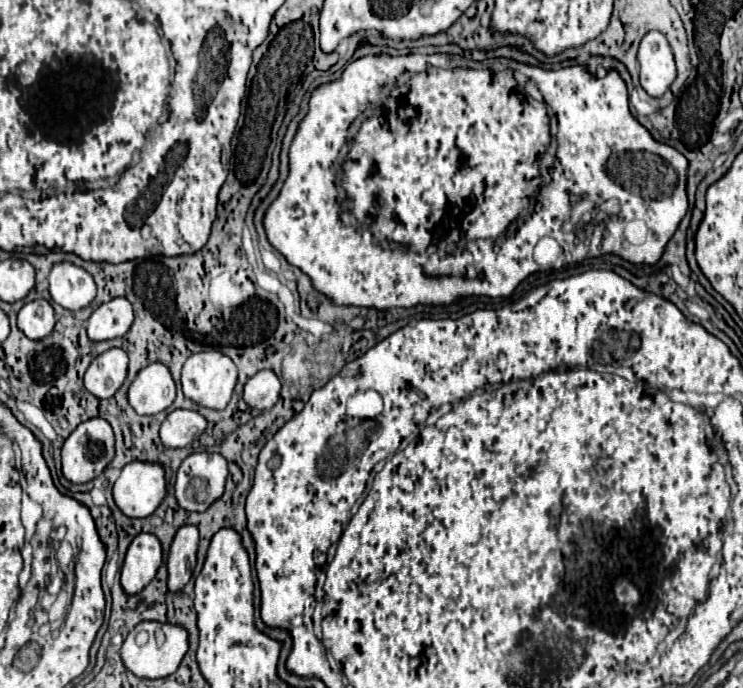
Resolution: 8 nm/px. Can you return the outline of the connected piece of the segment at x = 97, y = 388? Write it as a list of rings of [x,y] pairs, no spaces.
[[[109,348],[99,354],[85,372],[85,388],[97,398],[113,396],[127,376],[127,354],[121,348]]]

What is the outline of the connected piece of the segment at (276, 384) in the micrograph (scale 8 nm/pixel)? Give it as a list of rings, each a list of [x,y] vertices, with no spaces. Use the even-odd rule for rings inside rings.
[[[259,370],[253,378],[247,380],[243,388],[243,400],[257,410],[271,408],[279,398],[281,382],[271,370]]]

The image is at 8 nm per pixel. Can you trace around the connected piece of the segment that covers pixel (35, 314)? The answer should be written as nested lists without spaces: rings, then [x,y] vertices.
[[[47,300],[27,302],[17,316],[19,330],[31,340],[41,340],[49,336],[55,322],[57,322],[57,316],[53,314],[53,306]]]

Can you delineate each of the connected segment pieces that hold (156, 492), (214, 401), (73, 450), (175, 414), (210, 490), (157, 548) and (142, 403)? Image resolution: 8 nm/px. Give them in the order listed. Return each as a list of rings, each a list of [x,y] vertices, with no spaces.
[[[129,462],[113,484],[115,504],[131,518],[153,514],[165,498],[165,470],[157,462]]]
[[[205,350],[191,354],[183,364],[183,394],[193,402],[223,410],[237,382],[235,362],[221,350]]]
[[[89,418],[77,426],[63,444],[63,476],[75,484],[99,476],[113,460],[113,430],[103,418]]]
[[[177,408],[169,412],[165,422],[161,424],[161,442],[167,448],[183,448],[191,444],[193,438],[203,434],[205,426],[207,420],[199,412]]]
[[[195,452],[189,454],[179,470],[175,482],[175,498],[187,512],[203,512],[225,490],[227,462],[221,454]]]
[[[137,534],[127,548],[121,568],[121,586],[127,594],[141,592],[157,574],[163,562],[161,542],[155,534]]]
[[[153,362],[141,368],[129,386],[129,404],[137,414],[157,414],[175,400],[175,382],[165,364]]]

